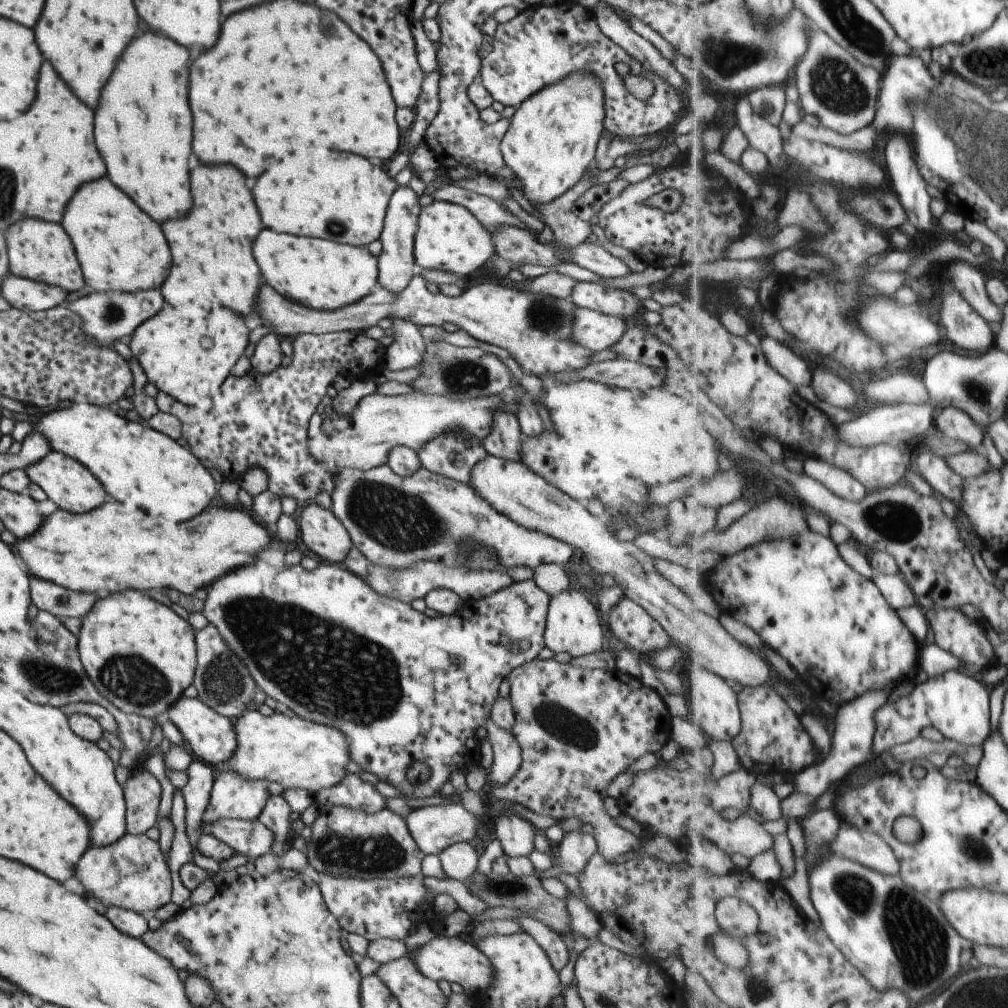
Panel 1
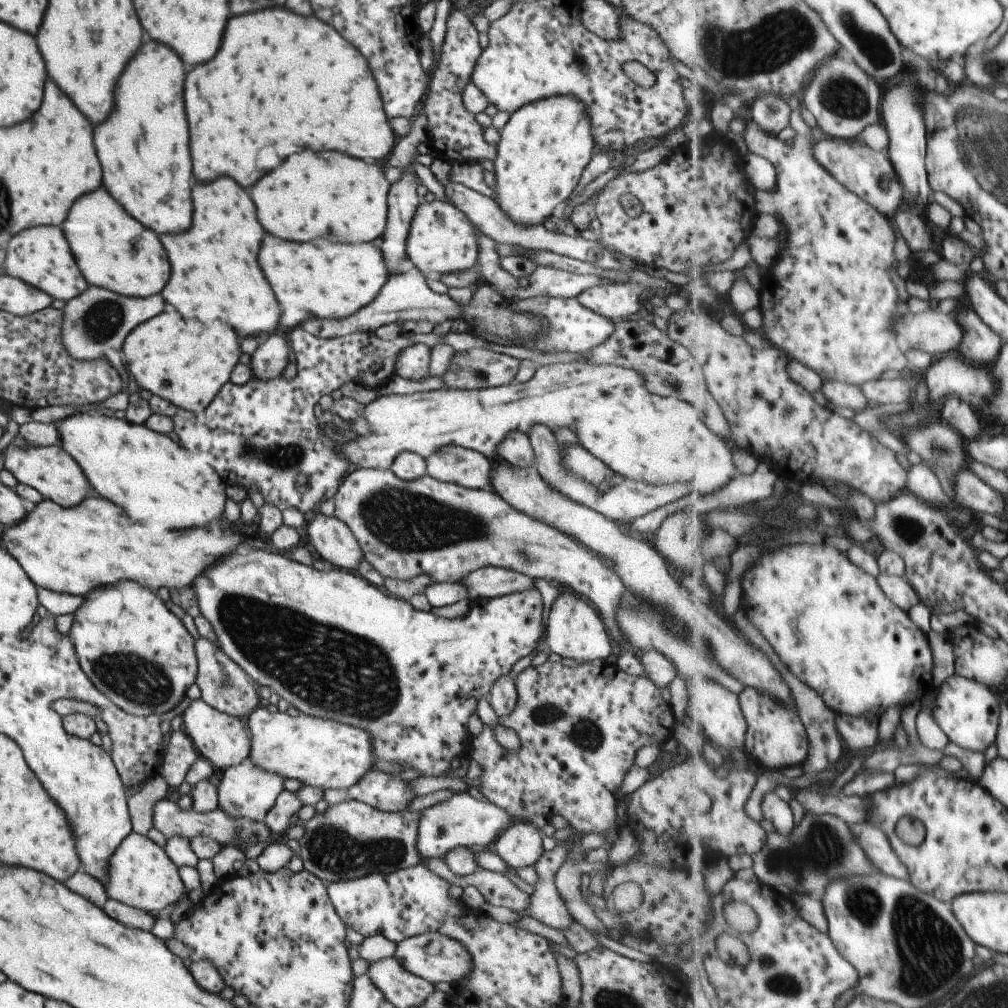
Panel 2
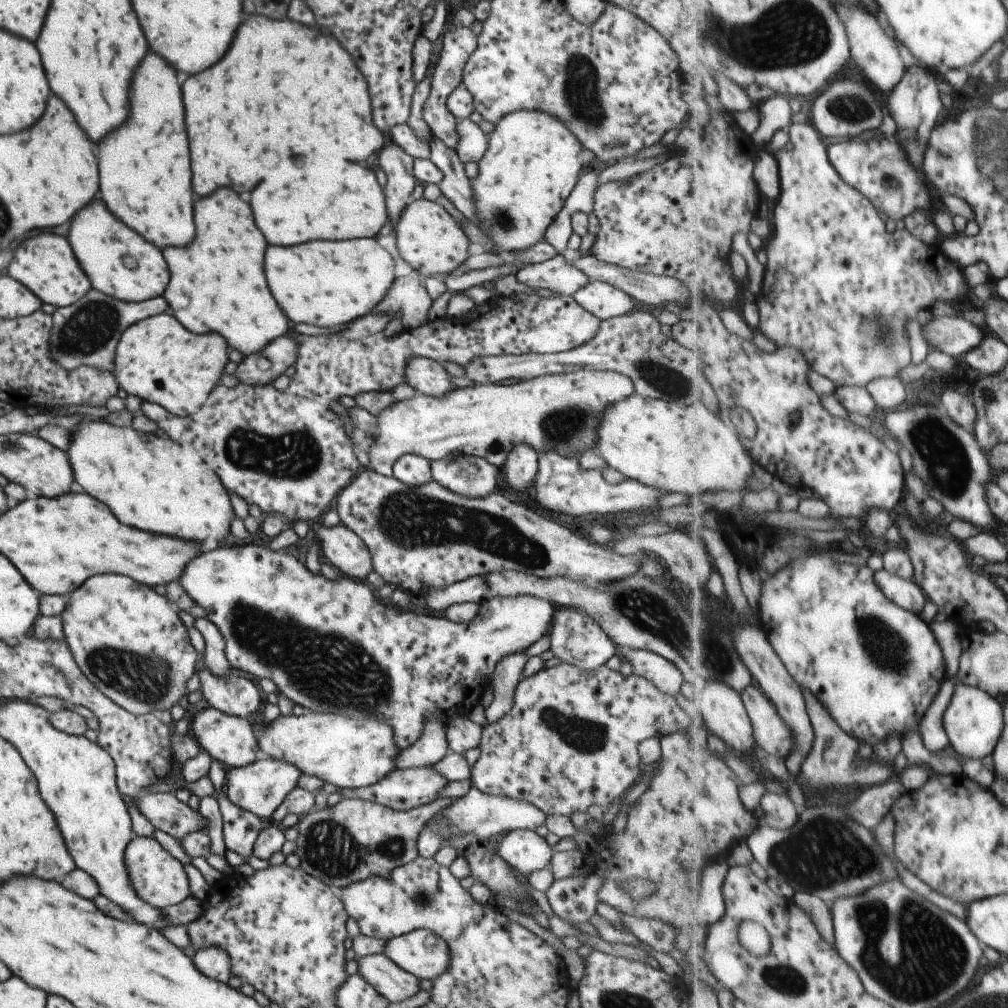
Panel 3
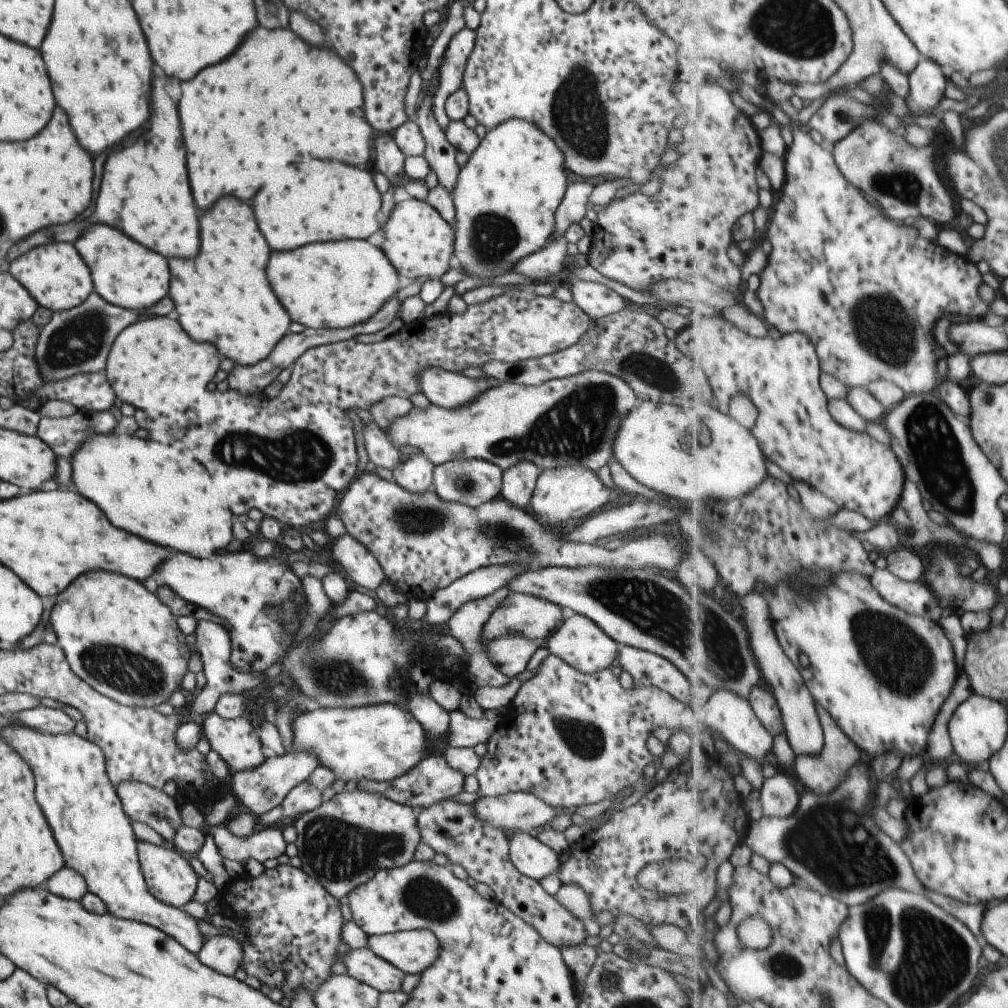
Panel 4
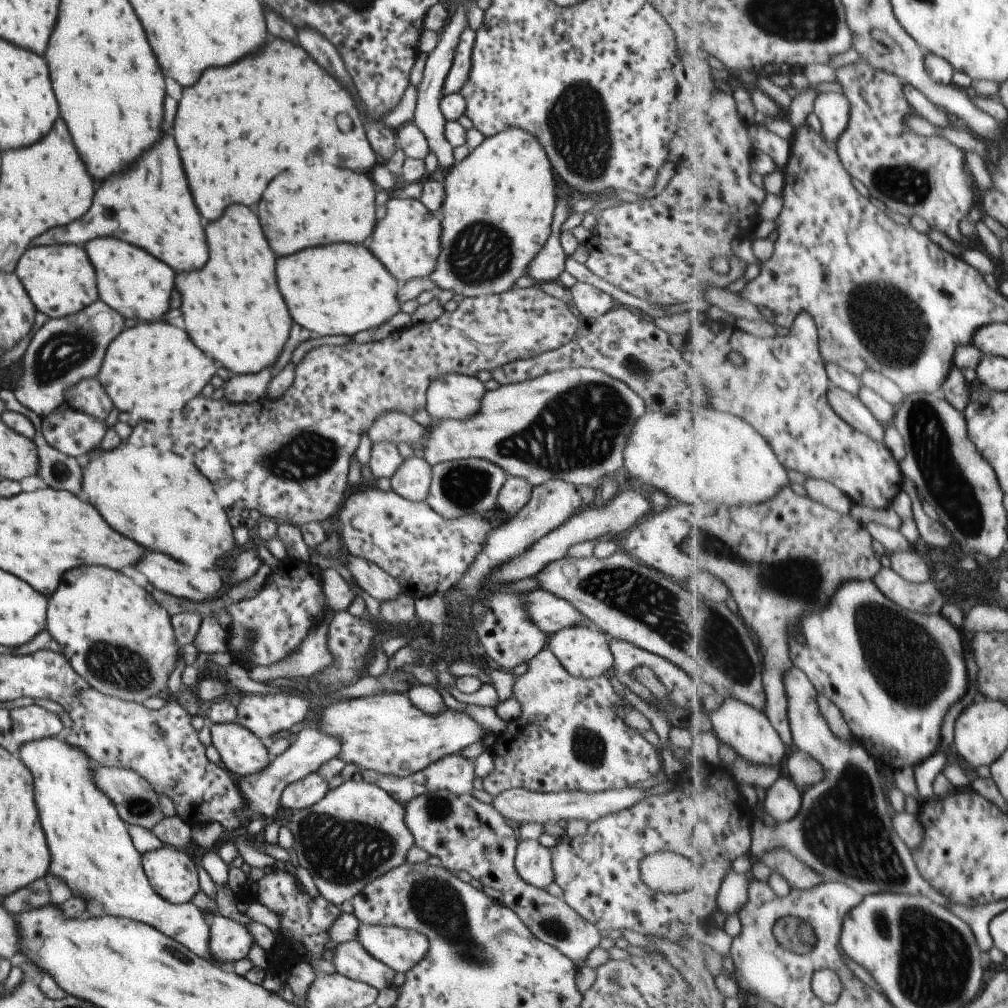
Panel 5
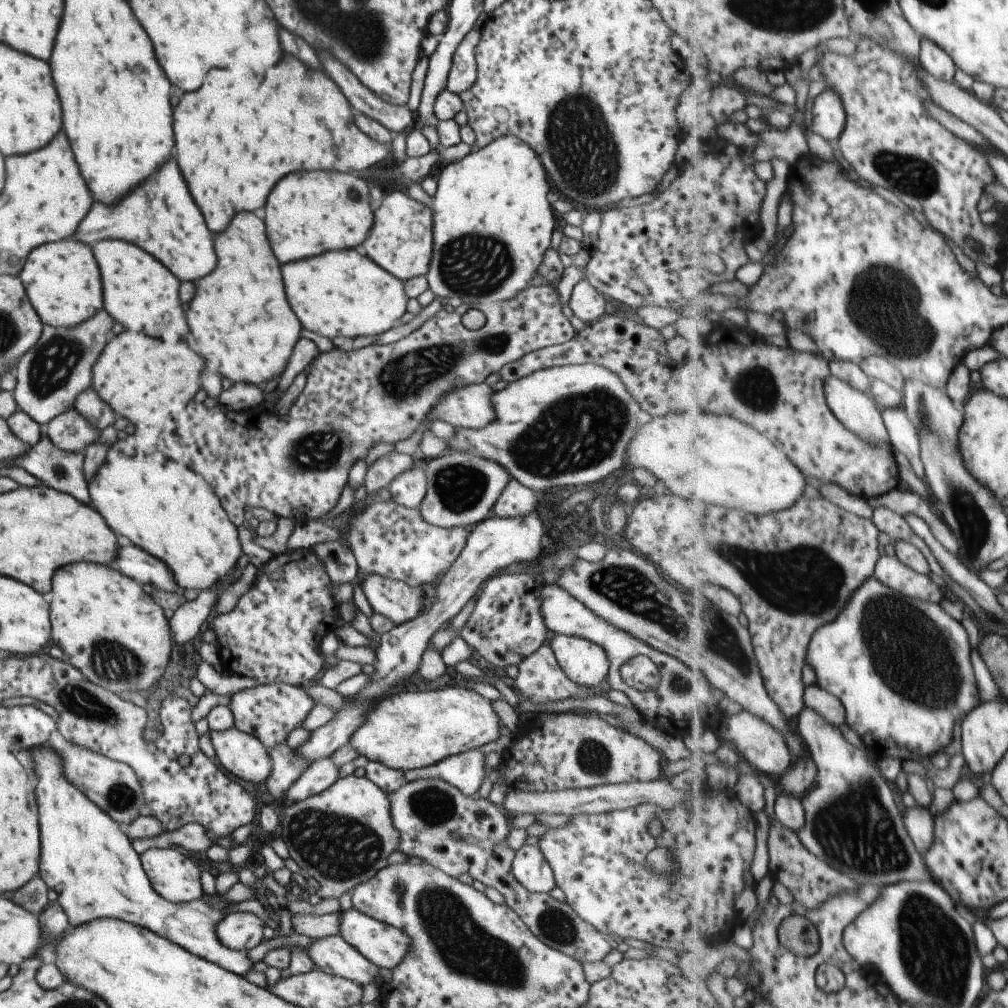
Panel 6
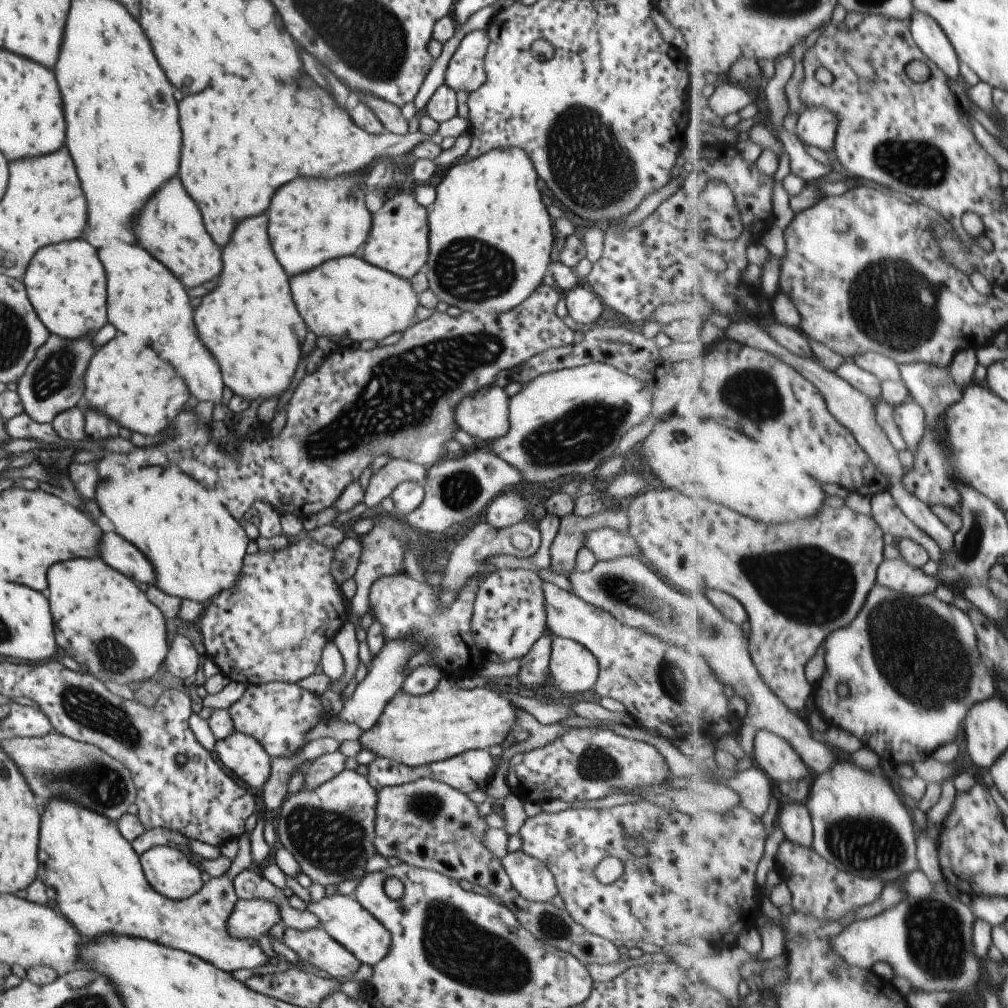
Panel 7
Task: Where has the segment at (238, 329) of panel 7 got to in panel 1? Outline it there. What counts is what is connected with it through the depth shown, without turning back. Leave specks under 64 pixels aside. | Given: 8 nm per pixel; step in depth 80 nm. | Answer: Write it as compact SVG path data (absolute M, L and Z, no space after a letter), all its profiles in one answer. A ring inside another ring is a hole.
M197 164L191 170L189 188L191 188L191 210L181 220L173 218L161 224L163 236L171 248L171 270L159 288L163 304L167 302L173 310L179 312L181 318L195 324L199 324L199 320L203 320L213 306L227 306L241 316L253 314L255 300L251 298L257 296L257 286L261 282L259 282L259 270L249 250L251 250L251 240L261 228L261 222L251 192L245 186L245 176L231 164L221 164L221 166Z

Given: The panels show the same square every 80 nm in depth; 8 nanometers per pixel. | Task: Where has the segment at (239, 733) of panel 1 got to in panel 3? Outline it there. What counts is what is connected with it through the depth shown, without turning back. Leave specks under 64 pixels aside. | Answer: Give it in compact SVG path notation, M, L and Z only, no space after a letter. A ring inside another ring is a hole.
M303 709L299 716L279 715L260 728L256 740L258 749L271 760L290 764L302 774L311 774L338 789L356 789L377 782L389 771L395 771L392 770L393 759L399 753L392 739L392 730L383 721L372 716L354 719L307 709Z

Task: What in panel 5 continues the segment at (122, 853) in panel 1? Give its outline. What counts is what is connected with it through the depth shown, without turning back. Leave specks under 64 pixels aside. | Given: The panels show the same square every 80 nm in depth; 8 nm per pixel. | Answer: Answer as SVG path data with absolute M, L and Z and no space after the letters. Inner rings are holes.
M171 845L144 852L140 861L151 888L169 904L192 902L199 890L191 858Z

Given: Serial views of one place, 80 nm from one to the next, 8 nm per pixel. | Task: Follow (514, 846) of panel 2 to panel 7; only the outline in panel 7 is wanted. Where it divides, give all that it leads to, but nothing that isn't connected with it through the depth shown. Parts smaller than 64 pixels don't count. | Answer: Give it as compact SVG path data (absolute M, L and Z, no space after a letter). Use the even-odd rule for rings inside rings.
M520 850L505 853L501 860L510 885L526 901L549 903L557 894L553 875L540 860Z

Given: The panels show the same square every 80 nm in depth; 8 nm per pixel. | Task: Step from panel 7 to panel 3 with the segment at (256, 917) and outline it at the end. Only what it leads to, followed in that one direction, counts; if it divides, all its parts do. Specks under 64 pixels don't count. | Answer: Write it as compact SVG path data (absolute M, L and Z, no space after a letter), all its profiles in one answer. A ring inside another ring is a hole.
M209 947L195 951L191 956L191 962L203 976L229 984L231 975L228 956L221 949Z

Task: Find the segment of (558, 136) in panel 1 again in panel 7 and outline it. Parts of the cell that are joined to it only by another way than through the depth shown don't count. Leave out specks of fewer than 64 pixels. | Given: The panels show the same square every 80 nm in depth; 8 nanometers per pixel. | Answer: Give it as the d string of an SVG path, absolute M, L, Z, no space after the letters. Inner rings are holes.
M519 147L492 148L475 158L460 159L453 162L441 181L434 188L434 201L429 206L428 220L428 255L423 268L428 280L428 288L436 298L445 304L456 306L461 311L470 312L474 317L495 311L497 314L513 309L523 299L526 299L541 284L541 278L547 274L549 251L554 246L553 232L551 232L551 219L547 215L545 205L541 202L539 188L537 187L536 170L531 159Z

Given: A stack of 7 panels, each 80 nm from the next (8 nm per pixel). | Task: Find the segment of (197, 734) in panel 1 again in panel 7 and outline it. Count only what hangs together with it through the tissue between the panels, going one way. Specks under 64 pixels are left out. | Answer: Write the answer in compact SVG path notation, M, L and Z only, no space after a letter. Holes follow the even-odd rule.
M231 731L214 743L215 752L223 768L231 770L249 788L261 788L270 773L270 757L249 735Z

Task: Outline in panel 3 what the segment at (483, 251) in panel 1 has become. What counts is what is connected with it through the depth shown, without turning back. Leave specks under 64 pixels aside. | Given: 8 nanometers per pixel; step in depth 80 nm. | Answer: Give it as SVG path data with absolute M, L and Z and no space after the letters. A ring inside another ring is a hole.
M423 198L411 200L392 230L398 254L413 271L423 276L453 273L463 266L468 257L469 240L465 237L460 224L434 201Z

